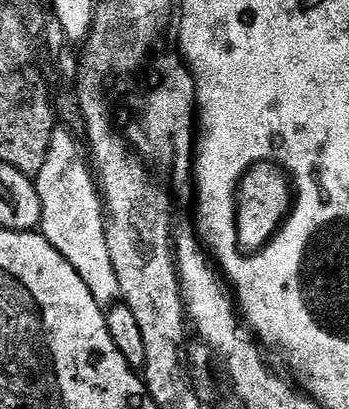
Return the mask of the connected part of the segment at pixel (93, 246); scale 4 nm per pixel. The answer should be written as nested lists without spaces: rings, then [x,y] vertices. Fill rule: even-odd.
[[[54,130],[47,149],[47,159],[43,161],[43,169],[39,169],[35,177],[41,202],[39,231],[72,265],[75,273],[83,277],[83,285],[91,289],[91,297],[95,297],[98,305],[108,309],[118,302],[121,290],[115,277],[115,265],[111,265],[111,253],[107,253],[103,200],[95,182],[94,172],[83,151],[82,155],[71,132]]]

